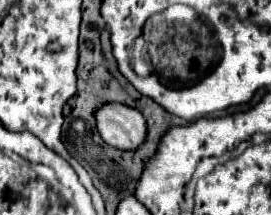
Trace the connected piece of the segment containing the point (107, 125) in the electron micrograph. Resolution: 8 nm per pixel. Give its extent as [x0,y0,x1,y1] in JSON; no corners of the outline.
[95,104,147,150]

